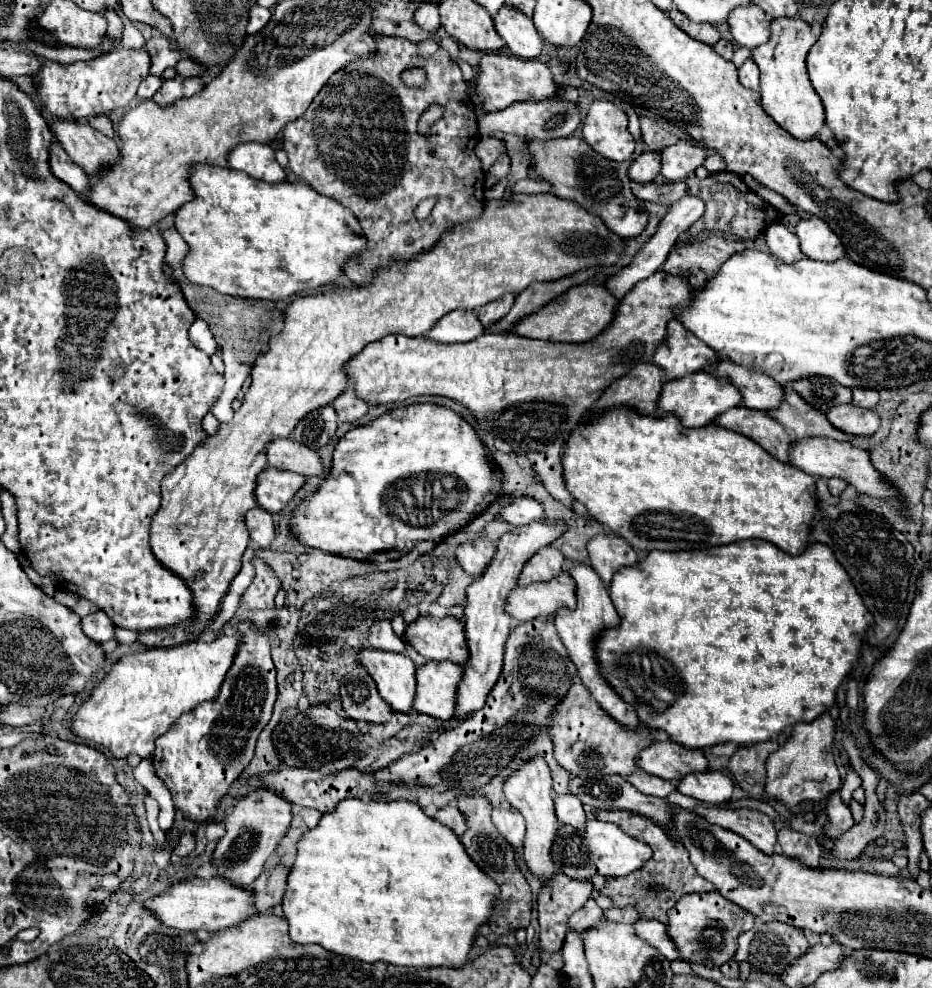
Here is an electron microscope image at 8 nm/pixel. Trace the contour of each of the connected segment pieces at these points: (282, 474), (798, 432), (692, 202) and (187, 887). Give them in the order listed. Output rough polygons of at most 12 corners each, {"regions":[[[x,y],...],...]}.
{"regions":[[[268,467],[258,477],[256,501],[280,513],[304,487],[298,473]],[[790,389],[770,411],[792,439],[830,437],[858,443],[838,433],[826,415],[810,409]],[[698,197],[668,209],[656,235],[626,269],[606,281],[622,299],[664,265],[678,237],[702,215]],[[186,879],[146,901],[182,931],[222,931],[254,915],[254,891]]]}

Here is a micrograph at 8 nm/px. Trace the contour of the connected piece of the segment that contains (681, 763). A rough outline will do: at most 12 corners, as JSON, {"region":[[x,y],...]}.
{"region":[[656,741],[636,763],[650,775],[678,783],[708,771],[700,749]]}

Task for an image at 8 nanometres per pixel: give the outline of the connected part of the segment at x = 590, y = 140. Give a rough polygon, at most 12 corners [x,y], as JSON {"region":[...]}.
{"region":[[600,99],[582,123],[586,143],[606,159],[630,161],[628,117]]}

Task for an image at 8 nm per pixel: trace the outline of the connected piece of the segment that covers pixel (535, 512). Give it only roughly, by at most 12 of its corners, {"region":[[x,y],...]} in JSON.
{"region":[[514,499],[500,515],[514,527],[546,519],[542,503]]}

